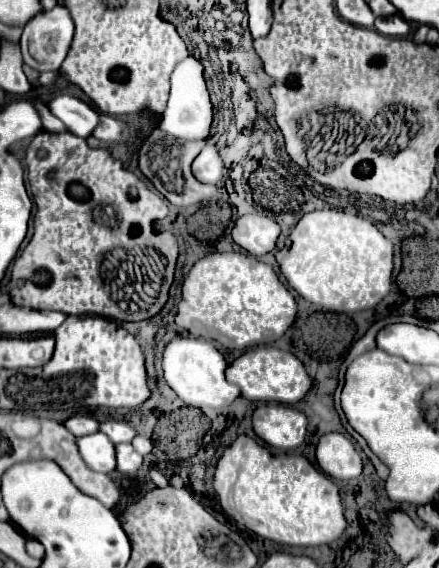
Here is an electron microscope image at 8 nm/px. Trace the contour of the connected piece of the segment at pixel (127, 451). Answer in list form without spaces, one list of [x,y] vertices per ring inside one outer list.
[[[118,443],[116,445],[116,471],[122,475],[132,475],[140,469],[142,457],[134,451],[130,443]]]

